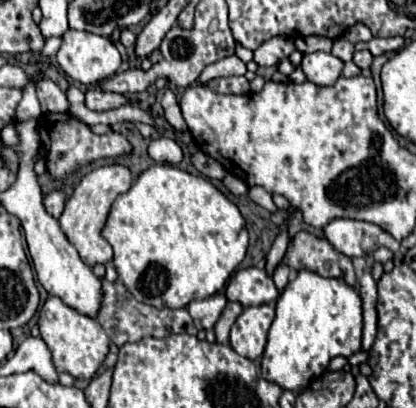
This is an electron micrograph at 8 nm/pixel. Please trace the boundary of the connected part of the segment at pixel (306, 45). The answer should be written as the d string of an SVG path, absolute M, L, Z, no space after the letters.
M298 36L294 40L294 46L296 50L300 50L302 54L308 54L308 52L330 52L332 48L332 40L330 38L324 38L324 36Z

